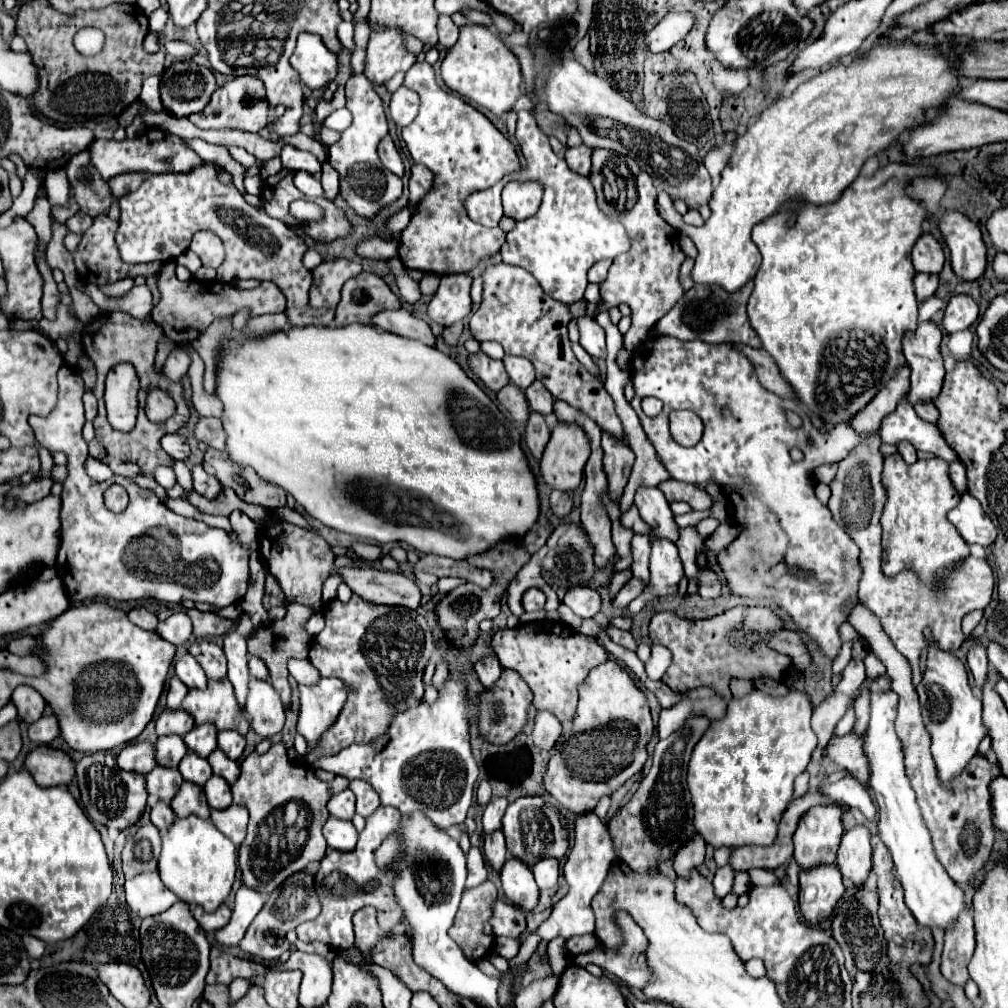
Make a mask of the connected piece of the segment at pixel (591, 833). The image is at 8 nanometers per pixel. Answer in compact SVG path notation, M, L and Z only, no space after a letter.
M595 813L579 815L575 819L574 833L574 845L571 851L569 851L565 867L563 867L569 891L553 907L551 917L545 923L541 923L541 927L535 931L545 941L551 941L551 939L555 939L559 935L563 939L569 939L569 937L575 937L575 935L593 933L593 929L595 929L595 917L593 917L593 911L591 911L591 899L599 891L601 883L605 881L605 877L609 873L609 867L617 861L617 853L613 849L613 841L609 837L609 829L607 829L607 825Z

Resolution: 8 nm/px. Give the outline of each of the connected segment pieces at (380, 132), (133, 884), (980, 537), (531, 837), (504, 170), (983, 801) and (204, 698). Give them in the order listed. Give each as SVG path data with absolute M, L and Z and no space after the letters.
M353 75L347 85L347 109L353 113L353 123L349 129L341 133L341 139L329 147L329 163L339 173L341 197L345 203L365 219L375 219L383 207L395 203L403 193L403 183L389 169L385 169L379 161L377 145L383 137L387 137L387 119L381 105L379 95L365 75Z
M157 871L153 873L141 873L133 879L125 881L125 895L127 895L127 905L131 911L135 911L139 917L149 917L149 915L159 915L167 911L173 903L177 903L177 895L171 893Z
M969 493L961 495L959 505L949 511L947 519L949 523L955 525L955 529L965 539L967 545L977 543L977 545L989 547L997 537L997 531L989 521L989 515L983 511L981 503Z
M521 797L509 803L503 815L503 835L509 855L533 867L541 857L561 859L567 853L567 823L563 815L541 797Z
M427 63L413 65L405 75L403 85L417 91L421 99L419 115L413 125L403 129L403 139L415 163L429 167L435 173L435 189L419 203L417 213L403 231L399 259L409 269L429 271L437 275L467 273L481 259L497 253L505 243L505 231L499 227L483 227L471 221L463 201L477 189L495 185L503 175L519 171L519 157L509 139L475 107L459 95L441 89L435 81L433 67Z
M855 603L851 607L847 621L855 627L855 631L859 635L865 637L869 649L885 663L887 675L891 679L891 689L899 695L899 715L897 715L895 727L897 727L897 735L903 743L907 775L917 793L917 801L919 801L925 825L931 831L935 853L955 883L969 883L975 879L975 873L985 869L985 865L989 863L991 851L993 851L995 829L991 823L991 795L989 795L989 783L993 779L993 773L991 773L993 763L989 759L977 755L965 767L963 775L953 781L953 793L949 793L945 787L941 787L937 781L935 763L933 763L933 757L929 751L931 739L929 739L929 733L925 731L917 693L911 683L909 661L893 647L889 637L881 631L877 617L873 617L873 613L869 613L859 603Z
M223 677L221 681L209 679L205 689L191 689L183 699L183 709L193 715L195 723L213 723L219 731L235 729L241 735L249 731L249 719L237 703L233 685Z

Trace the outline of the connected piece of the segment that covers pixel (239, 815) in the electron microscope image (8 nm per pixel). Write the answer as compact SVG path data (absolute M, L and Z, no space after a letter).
M231 805L221 811L211 811L211 821L217 825L217 829L227 835L237 847L247 835L247 819L249 811L243 805Z

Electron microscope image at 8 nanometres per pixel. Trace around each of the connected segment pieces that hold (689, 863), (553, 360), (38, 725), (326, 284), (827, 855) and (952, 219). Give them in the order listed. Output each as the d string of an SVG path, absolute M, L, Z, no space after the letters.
M697 835L685 847L677 851L677 859L673 863L675 873L679 877L687 877L693 869L697 869L705 859L705 841Z
M489 263L483 269L483 301L481 307L477 309L477 313L473 313L471 317L471 335L477 341L497 341L503 345L505 355L519 355L525 357L533 363L535 367L535 379L541 381L555 399L567 401L569 405L581 409L585 415L589 415L599 427L603 427L605 431L613 433L615 437L623 437L623 427L621 421L613 409L613 399L609 397L609 393L605 391L603 383L591 375L573 355L571 351L571 341L567 337L567 325L571 321L571 313L569 313L569 305L561 303L561 301L553 301L553 297L549 297L539 285L537 279L533 275L529 275L525 269L521 267L513 267L507 263Z
M41 717L33 725L29 725L29 739L33 743L51 743L59 735L59 725L57 717Z
M349 259L323 261L319 267L313 269L313 285L311 285L313 307L337 307L343 283L359 273L361 263L353 263Z
M837 803L817 805L809 809L793 835L795 861L803 869L811 869L823 863L835 863L839 841L843 835L841 807Z
M945 211L939 219L939 231L949 247L949 259L955 275L973 281L987 265L987 249L979 227L959 211Z

